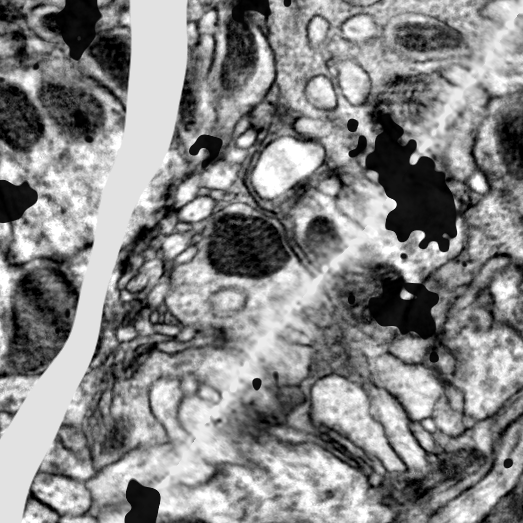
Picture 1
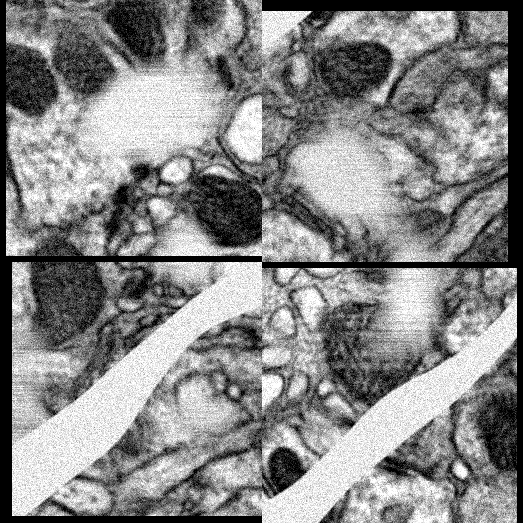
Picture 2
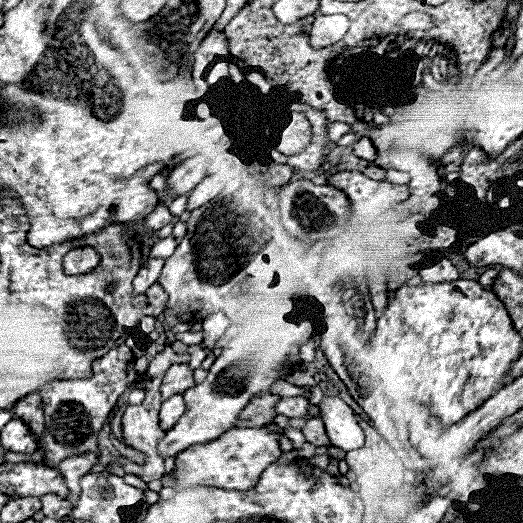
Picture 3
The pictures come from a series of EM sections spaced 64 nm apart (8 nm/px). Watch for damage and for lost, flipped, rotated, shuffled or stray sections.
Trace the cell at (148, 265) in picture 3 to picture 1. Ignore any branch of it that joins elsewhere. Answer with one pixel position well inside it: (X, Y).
(135, 285)

